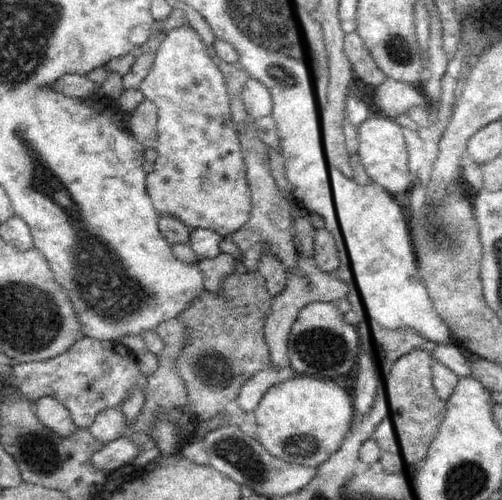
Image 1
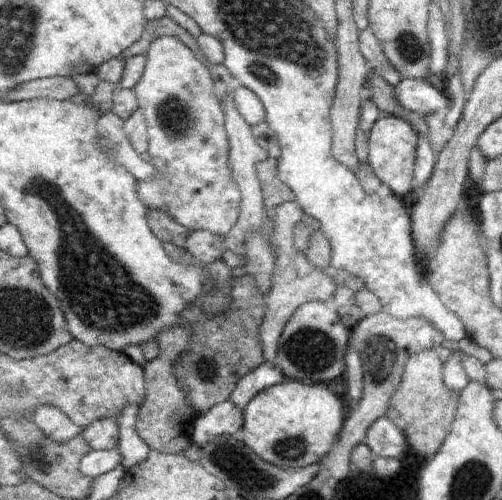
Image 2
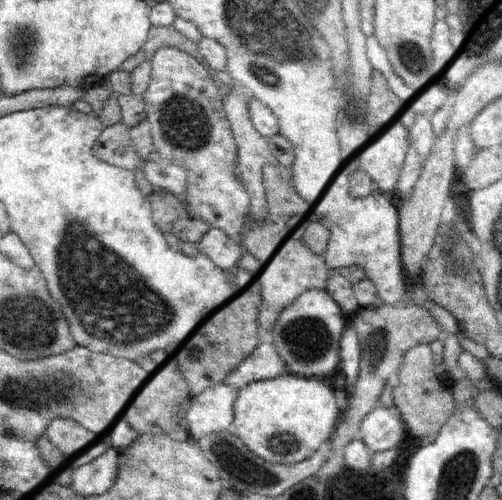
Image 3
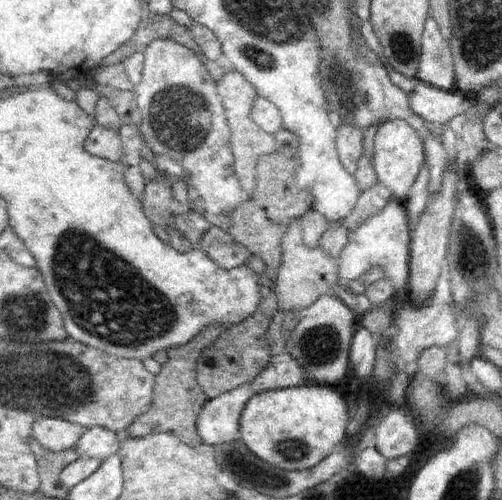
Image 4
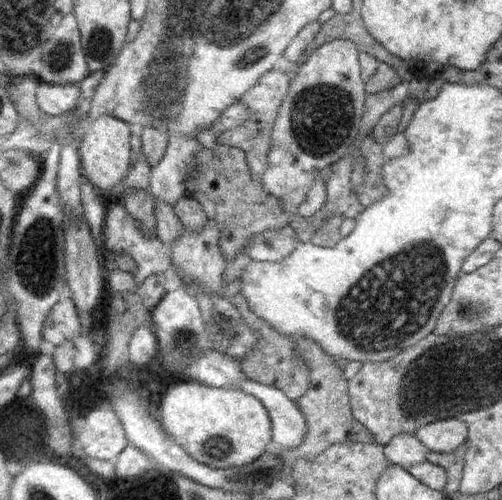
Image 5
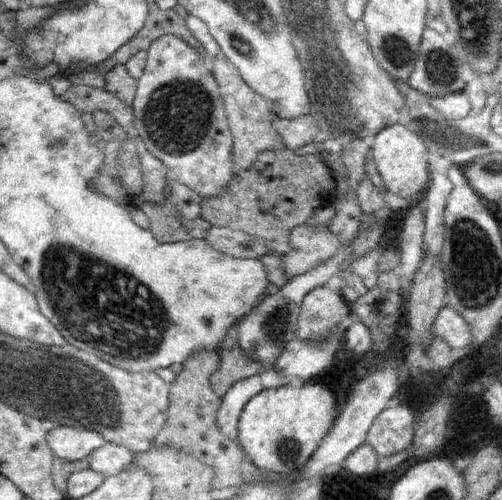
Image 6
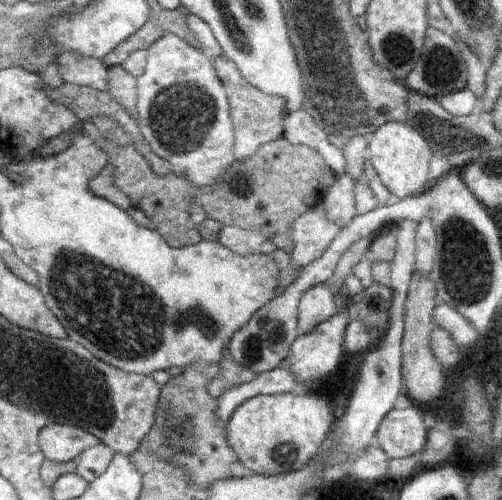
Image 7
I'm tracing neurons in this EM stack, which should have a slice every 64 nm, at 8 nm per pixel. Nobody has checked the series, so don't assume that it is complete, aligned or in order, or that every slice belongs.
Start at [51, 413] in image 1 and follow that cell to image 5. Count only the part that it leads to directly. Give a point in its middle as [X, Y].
[444, 436]

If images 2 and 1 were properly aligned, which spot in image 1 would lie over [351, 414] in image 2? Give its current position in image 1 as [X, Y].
[362, 411]

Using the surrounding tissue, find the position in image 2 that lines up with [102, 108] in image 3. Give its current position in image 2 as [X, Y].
[94, 101]

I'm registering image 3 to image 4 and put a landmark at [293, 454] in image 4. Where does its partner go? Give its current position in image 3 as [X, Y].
[282, 449]

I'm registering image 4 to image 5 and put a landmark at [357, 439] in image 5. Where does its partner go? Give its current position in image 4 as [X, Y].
[146, 431]

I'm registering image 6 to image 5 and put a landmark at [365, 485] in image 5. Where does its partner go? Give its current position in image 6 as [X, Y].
[156, 486]

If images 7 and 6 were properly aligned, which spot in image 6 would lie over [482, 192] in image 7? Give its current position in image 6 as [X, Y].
[483, 192]

